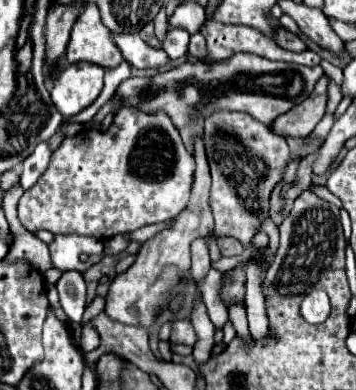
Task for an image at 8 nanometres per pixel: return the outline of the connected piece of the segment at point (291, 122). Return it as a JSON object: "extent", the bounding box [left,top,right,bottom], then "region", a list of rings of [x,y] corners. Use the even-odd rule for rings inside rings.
{"extent":[273,76,329,136],"region":[[[321,76],[313,94],[291,108],[287,114],[281,114],[273,122],[273,132],[275,134],[287,134],[287,136],[307,136],[313,132],[317,122],[325,114],[327,106],[327,86],[329,86],[329,76]]]}

